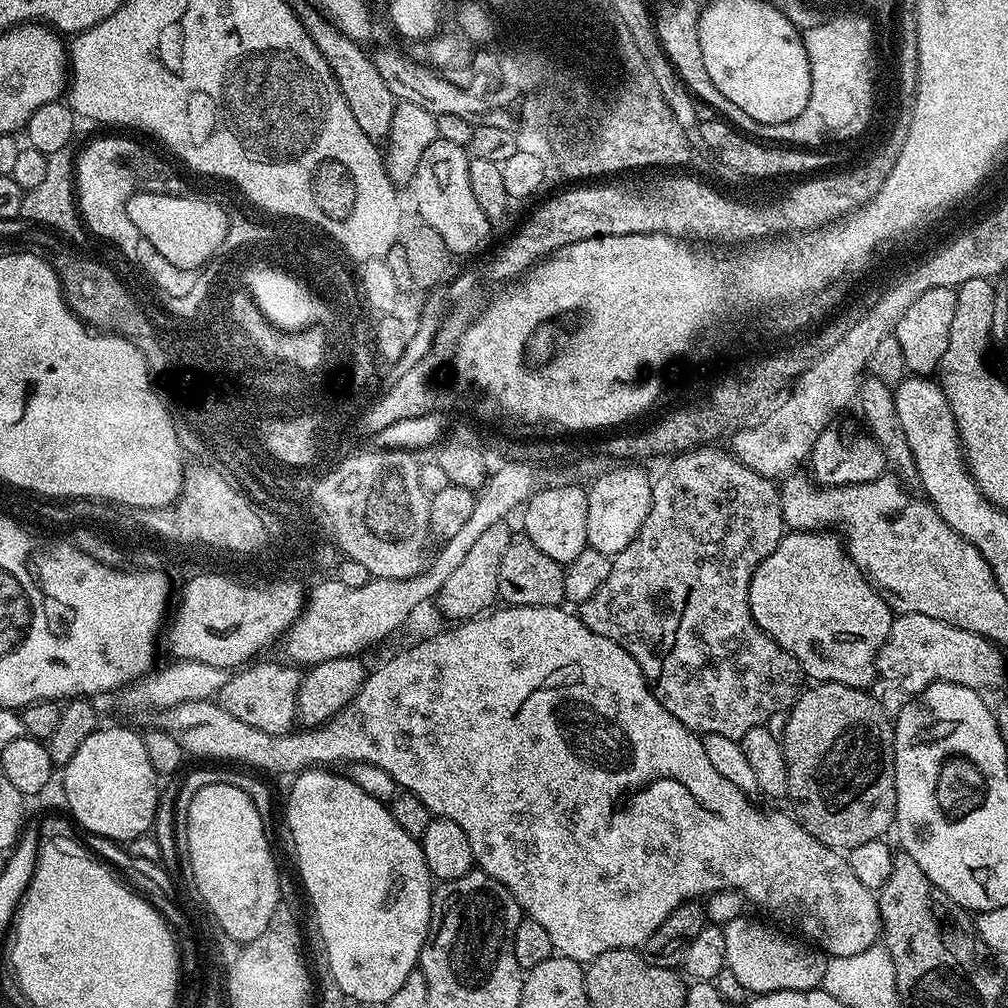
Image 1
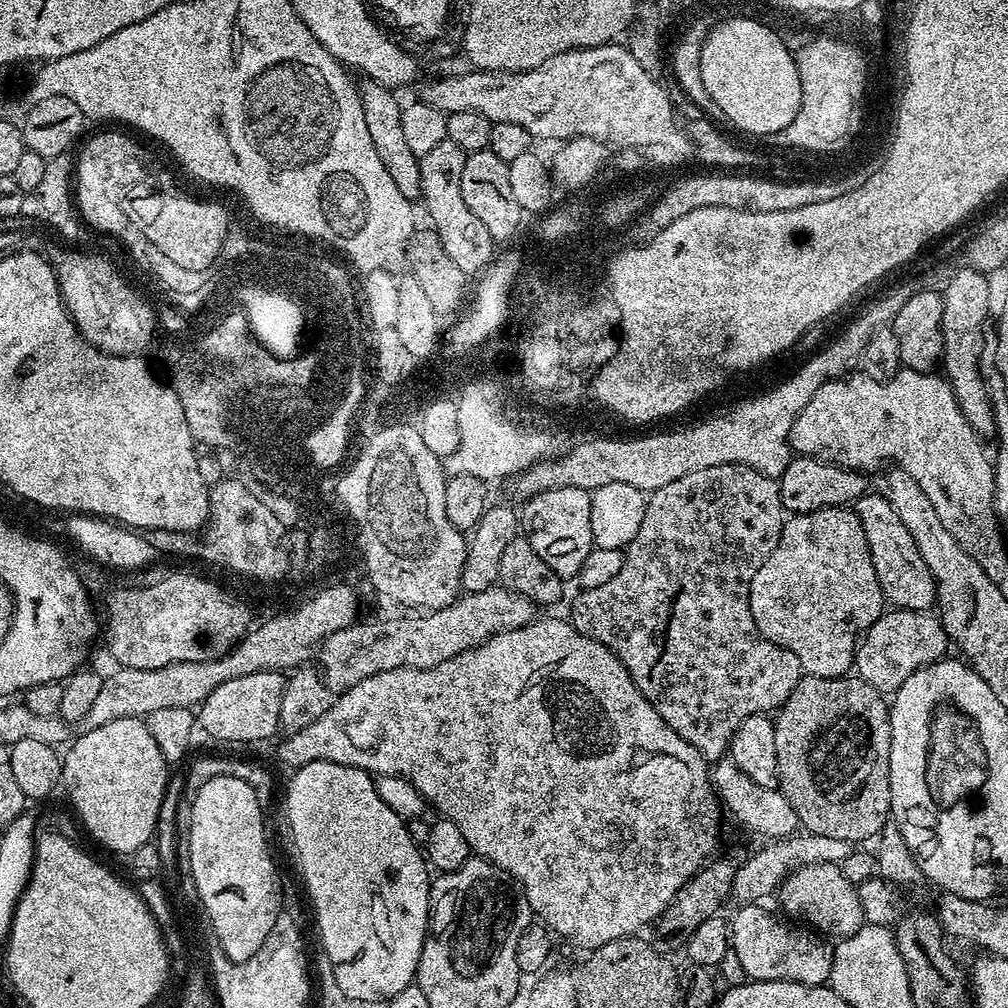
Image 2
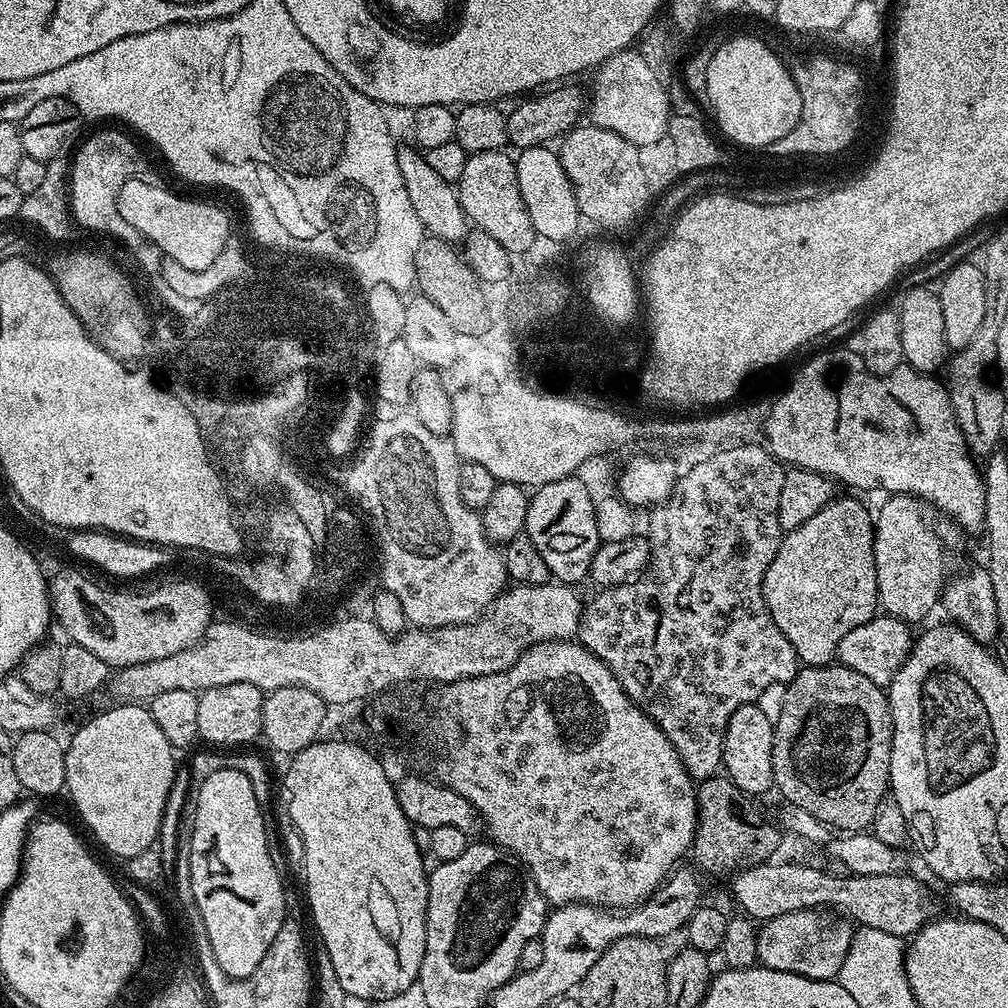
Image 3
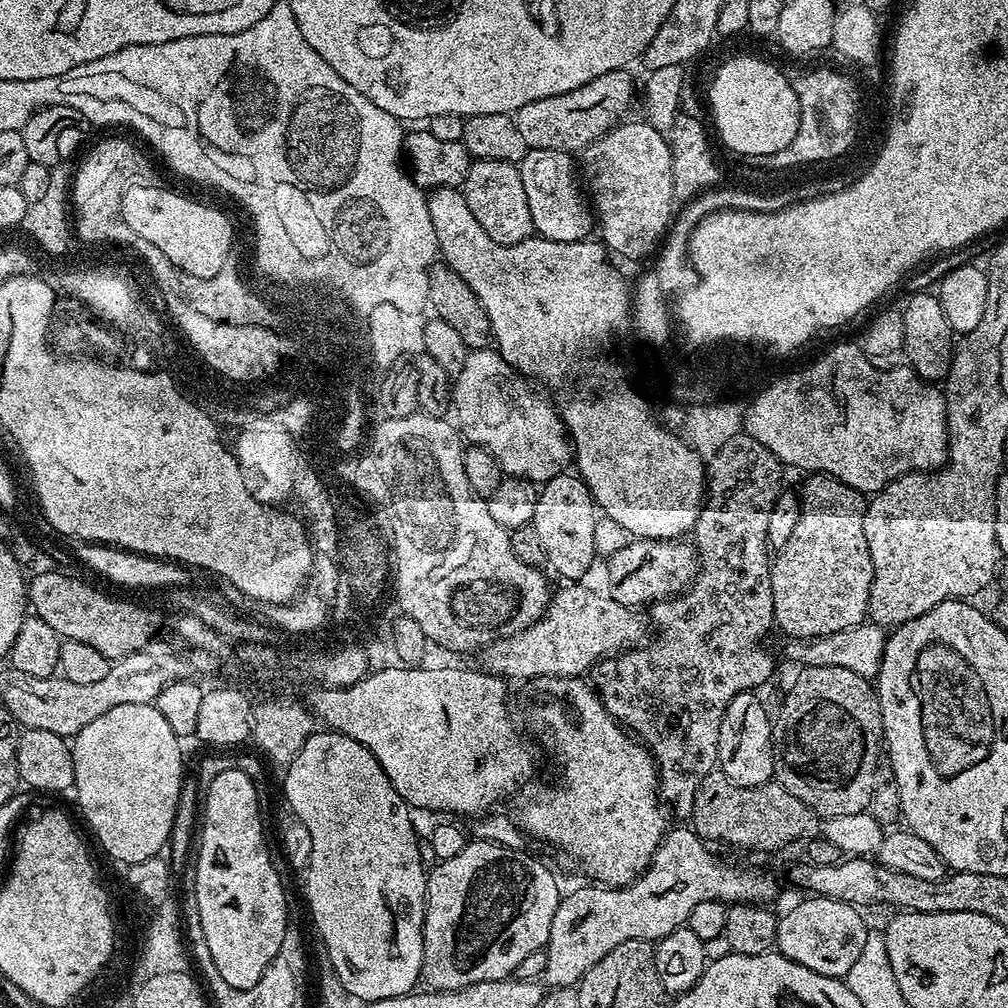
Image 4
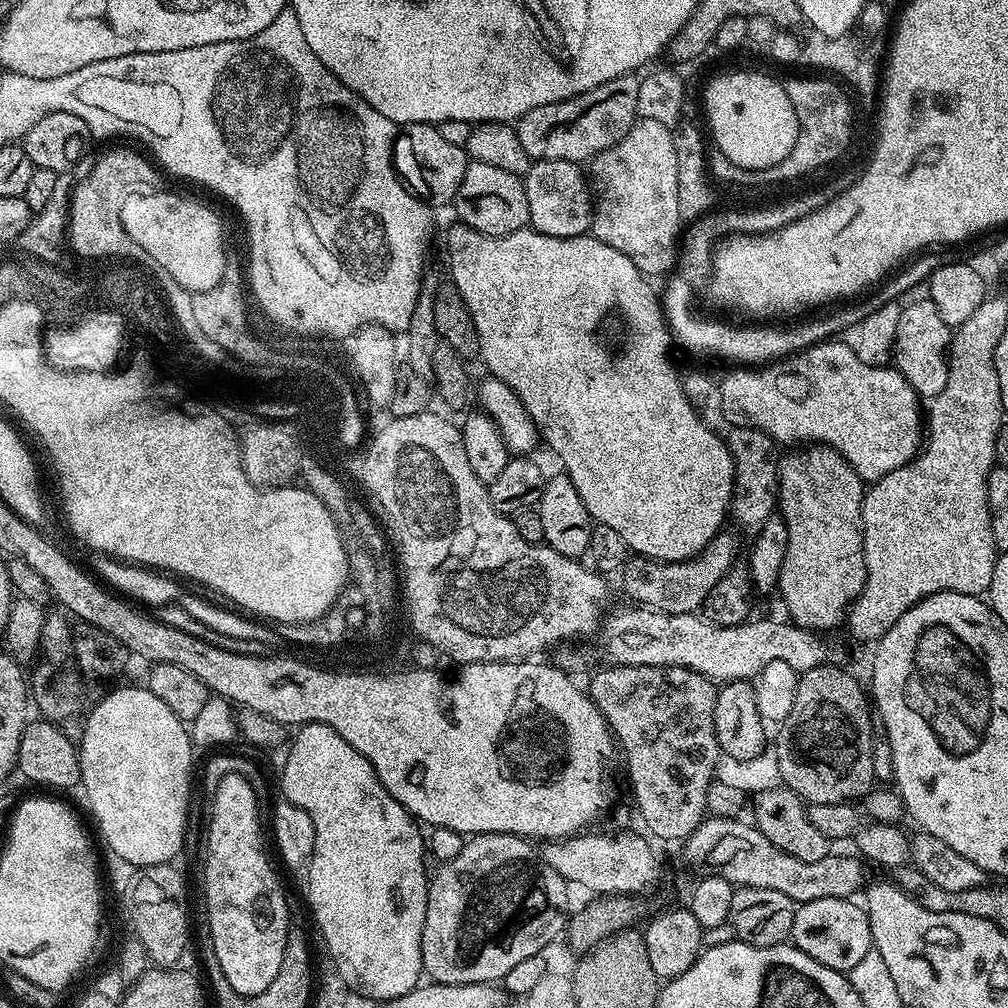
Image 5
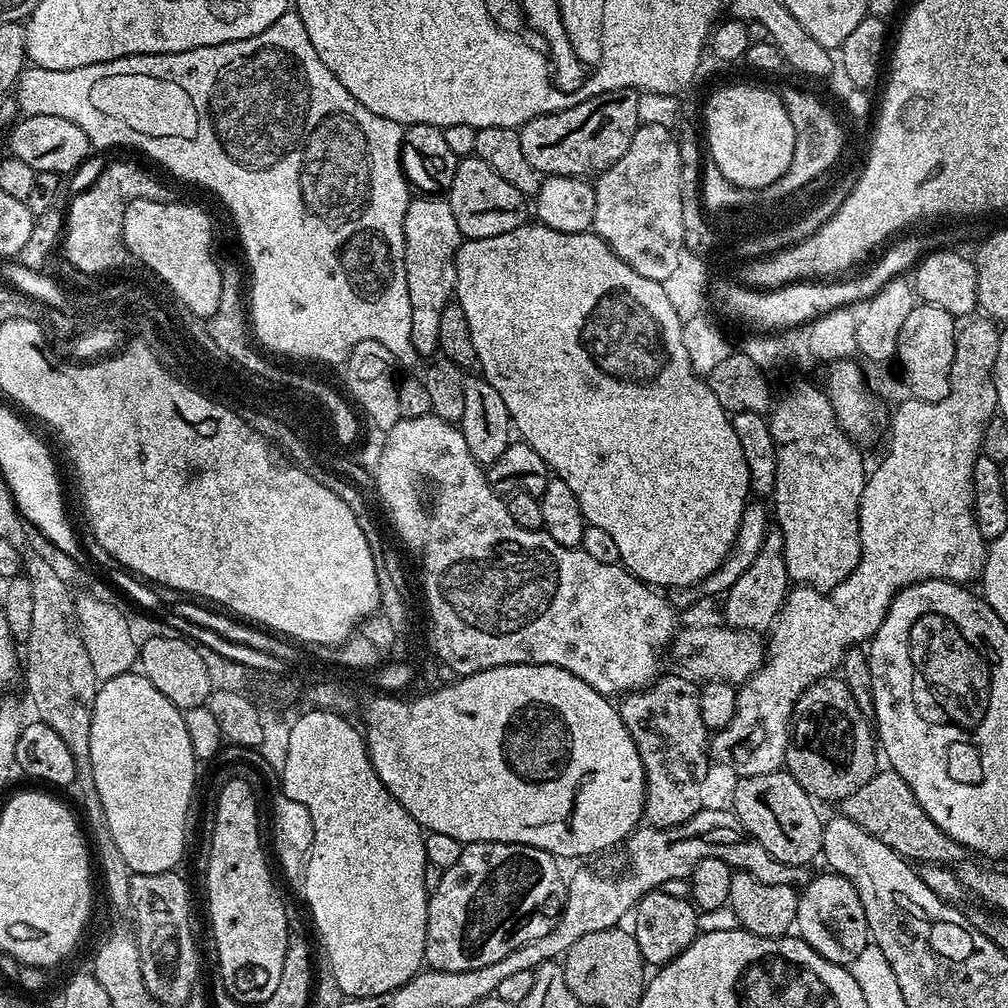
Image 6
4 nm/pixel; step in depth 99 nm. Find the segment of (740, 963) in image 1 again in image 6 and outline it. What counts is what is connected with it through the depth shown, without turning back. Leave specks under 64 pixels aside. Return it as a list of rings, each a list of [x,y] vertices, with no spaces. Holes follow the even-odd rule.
[[[825,873],[818,877],[815,875],[801,889],[796,910],[796,930],[816,953],[835,964],[848,966],[870,942],[868,923],[853,884],[838,873]]]

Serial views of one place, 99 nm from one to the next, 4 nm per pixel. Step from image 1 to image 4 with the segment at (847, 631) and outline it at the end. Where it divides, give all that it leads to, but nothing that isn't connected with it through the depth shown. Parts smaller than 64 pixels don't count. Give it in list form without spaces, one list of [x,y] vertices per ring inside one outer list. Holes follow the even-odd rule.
[[[812,474],[805,480],[808,481],[804,484],[804,496],[802,492],[804,509],[790,538],[786,538],[786,546],[779,548],[771,561],[775,627],[781,628],[785,637],[802,641],[865,623],[874,578],[874,566],[870,562],[864,529],[865,497],[833,476]]]

